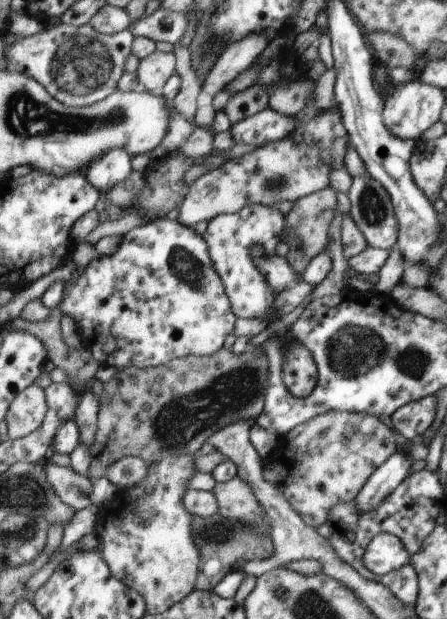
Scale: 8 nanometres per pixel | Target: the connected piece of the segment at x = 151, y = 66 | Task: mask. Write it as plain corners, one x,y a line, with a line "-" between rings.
155,50
141,59
136,71
138,81
149,92
160,92
167,80
175,74
175,55

